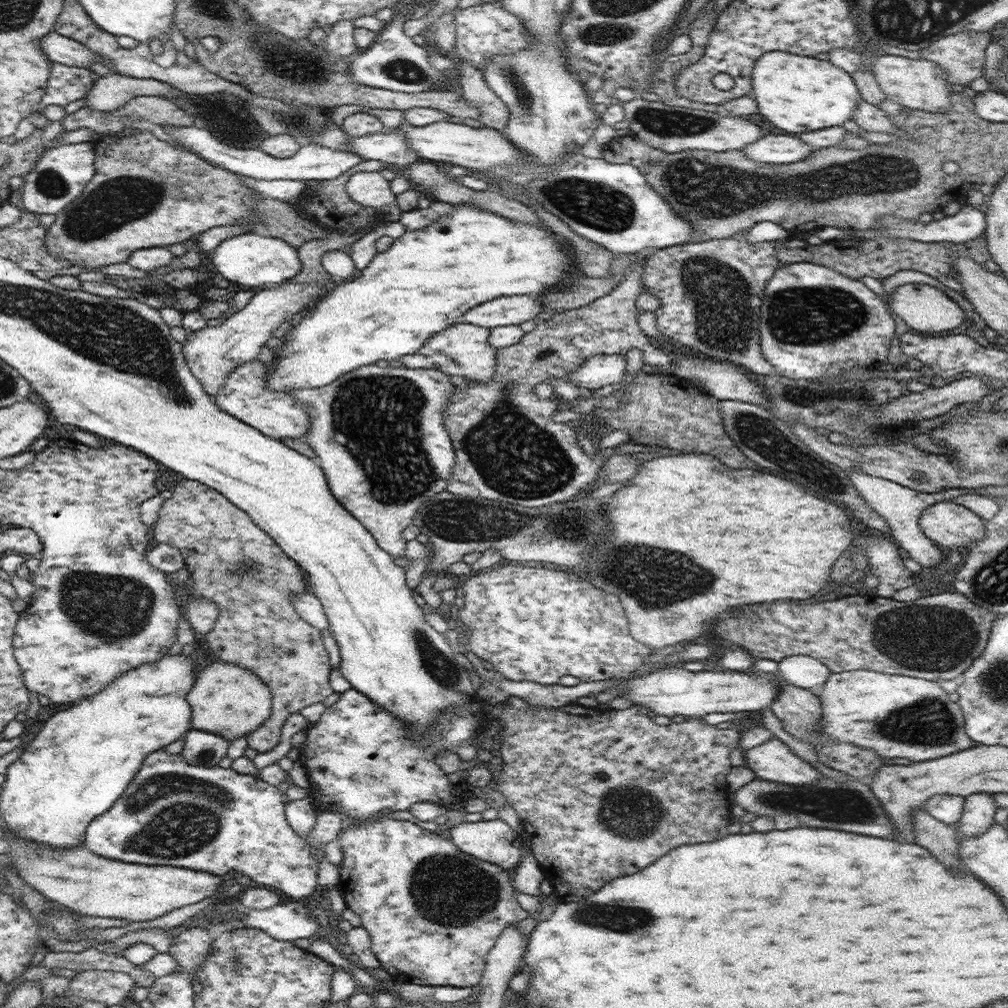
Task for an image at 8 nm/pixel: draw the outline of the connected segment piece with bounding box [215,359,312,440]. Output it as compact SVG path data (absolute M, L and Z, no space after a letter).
M254 360L240 364L230 372L224 388L218 390L215 402L217 405L234 418L257 428L264 435L282 440L282 438L299 438L303 439L308 430L312 419L306 413L306 409L296 403L296 399L286 392L274 392L268 388L266 377L272 373L272 363L264 363L260 360Z

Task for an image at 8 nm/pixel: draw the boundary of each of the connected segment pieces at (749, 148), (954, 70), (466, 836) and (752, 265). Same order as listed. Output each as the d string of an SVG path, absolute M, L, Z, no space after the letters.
M766 134L762 137L758 137L756 142L752 141L750 144L744 147L744 152L750 160L754 162L768 162L770 164L790 164L793 162L798 162L800 159L804 159L812 153L812 148L802 142L801 138L796 138L798 135L788 136L788 134Z
M958 32L941 38L936 46L920 50L921 59L945 68L950 85L969 85L985 76L987 49L992 46L988 32Z
M502 819L480 820L478 822L462 822L445 833L449 839L456 845L456 848L462 852L466 852L474 858L490 862L504 868L504 870L512 870L514 866L521 861L522 850L525 843L508 824Z
M732 236L682 243L660 248L655 254L648 256L642 273L642 288L644 292L654 294L660 302L655 310L660 334L696 352L734 363L750 374L772 375L775 373L774 367L761 351L758 310L766 284L779 266L782 263L778 260L775 241L752 244L744 238Z

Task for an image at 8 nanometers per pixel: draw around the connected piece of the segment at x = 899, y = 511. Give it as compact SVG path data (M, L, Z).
M852 470L852 472L848 473L848 476L854 488L860 493L860 496L864 497L866 503L886 519L891 529L891 535L896 539L896 542L898 542L898 548L903 548L908 552L910 555L909 558L917 564L920 564L922 568L936 569L940 567L943 564L942 558L947 554L947 552L937 546L932 540L929 540L928 536L925 536L924 532L921 530L919 520L924 509L938 503L938 501L952 499L962 494L985 495L997 499L1006 495L1006 486L1002 485L983 486L982 488L952 487L938 493L930 494L905 487L904 485L892 482L892 480L864 474L864 472L860 472L860 470Z

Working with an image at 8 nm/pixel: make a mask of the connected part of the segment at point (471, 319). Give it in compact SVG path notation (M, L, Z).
M512 294L498 296L480 306L470 308L464 314L464 321L482 328L521 325L526 320L536 320L543 312L540 298L530 294Z

